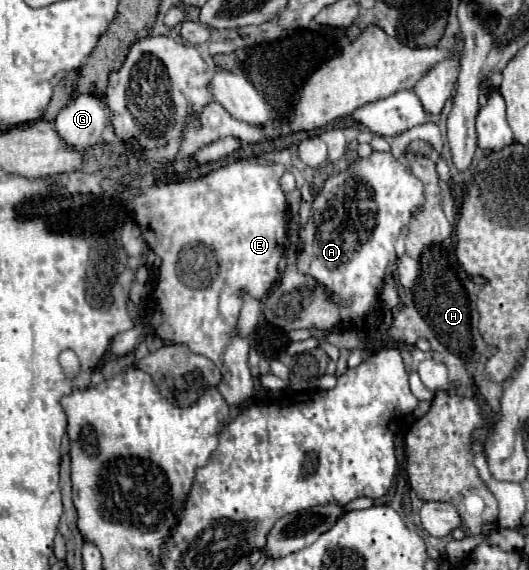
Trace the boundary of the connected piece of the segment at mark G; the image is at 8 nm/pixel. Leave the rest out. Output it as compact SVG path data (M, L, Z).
M76 94L56 116L54 128L70 146L84 150L100 140L108 122L104 98L96 94Z

